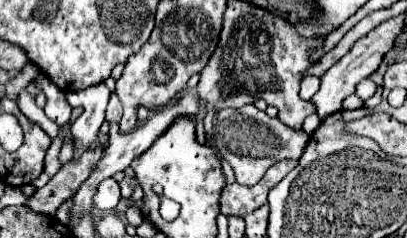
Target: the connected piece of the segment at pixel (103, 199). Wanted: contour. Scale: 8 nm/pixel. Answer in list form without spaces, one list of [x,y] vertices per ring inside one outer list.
[[[107,178],[99,184],[97,188],[97,196],[95,196],[95,206],[99,210],[111,210],[117,206],[121,198],[121,190],[119,190],[119,182],[115,178]]]

